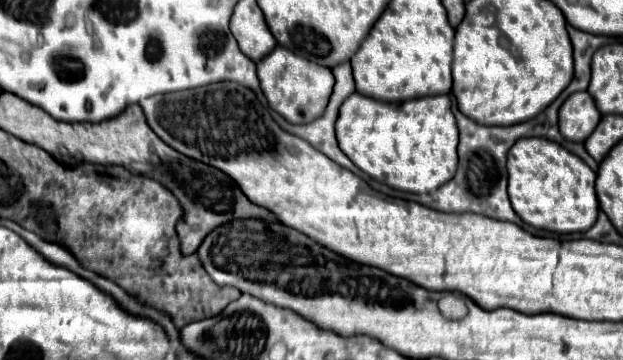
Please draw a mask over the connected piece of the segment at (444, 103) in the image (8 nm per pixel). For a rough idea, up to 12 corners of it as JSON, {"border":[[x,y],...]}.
{"border":[[352,93],[336,139],[358,169],[430,193],[458,167],[448,95]]}

